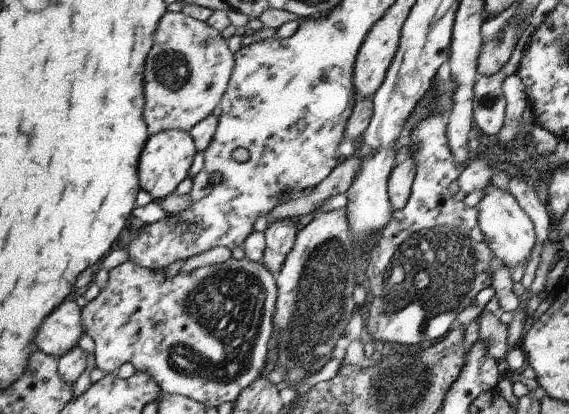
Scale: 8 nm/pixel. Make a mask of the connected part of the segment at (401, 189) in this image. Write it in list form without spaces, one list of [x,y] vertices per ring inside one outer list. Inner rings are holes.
[[[411,155],[396,164],[390,172],[387,191],[393,210],[400,210],[406,206],[415,174],[416,160]]]

